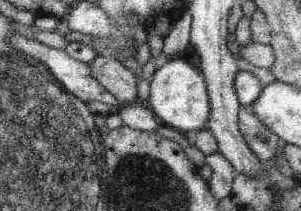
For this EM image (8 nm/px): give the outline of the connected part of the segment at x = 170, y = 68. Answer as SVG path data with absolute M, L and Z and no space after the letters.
M179 56L161 60L149 82L147 106L163 123L166 123L166 126L169 128L180 131L181 133L187 132L188 134L199 131L199 129L205 125L205 121L209 121L210 117L209 93L205 91L203 78L204 77L201 77L193 67L189 67L185 61L179 61Z

